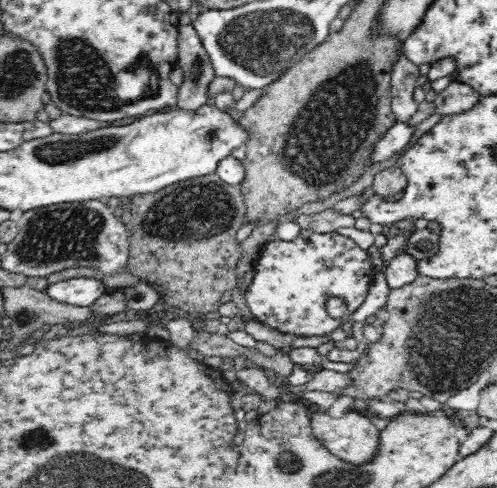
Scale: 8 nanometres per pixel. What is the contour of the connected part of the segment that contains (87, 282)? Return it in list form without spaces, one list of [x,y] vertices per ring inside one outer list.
[[[80,276],[69,278],[47,286],[45,293],[56,301],[65,302],[72,306],[92,306],[102,294],[111,291],[101,279]]]

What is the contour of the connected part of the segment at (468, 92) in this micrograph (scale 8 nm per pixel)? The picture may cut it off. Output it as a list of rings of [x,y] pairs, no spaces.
[[[452,82],[435,98],[436,112],[444,115],[460,114],[470,110],[480,98],[479,93],[464,83]]]

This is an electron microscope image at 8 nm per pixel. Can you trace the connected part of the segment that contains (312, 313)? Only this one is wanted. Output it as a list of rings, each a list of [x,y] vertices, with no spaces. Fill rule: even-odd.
[[[300,230],[293,241],[276,239],[264,244],[258,260],[253,264],[255,272],[253,279],[245,290],[245,299],[254,318],[282,332],[298,336],[328,336],[336,328],[342,326],[340,320],[330,317],[326,311],[328,297],[340,296],[346,301],[349,313],[364,302],[368,288],[376,273],[376,268],[370,262],[368,253],[354,243],[354,240],[340,235],[336,231],[318,233],[312,230]]]

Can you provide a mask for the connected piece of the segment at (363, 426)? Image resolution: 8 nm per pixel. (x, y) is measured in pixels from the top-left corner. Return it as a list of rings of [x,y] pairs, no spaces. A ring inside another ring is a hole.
[[[310,408],[309,419],[312,434],[318,439],[333,456],[350,464],[364,464],[372,460],[372,456],[378,453],[378,442],[381,432],[371,422],[371,413],[362,414],[354,410],[348,410],[340,418],[334,418],[325,411]]]

